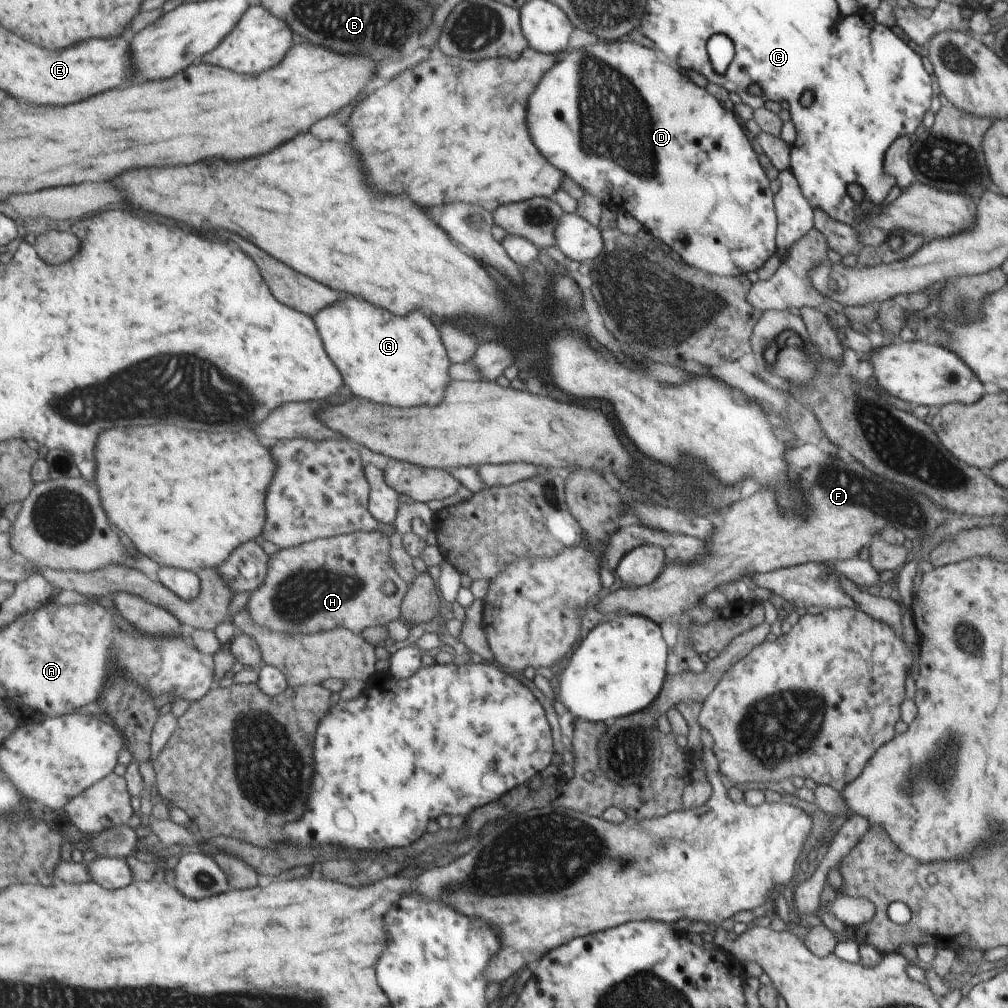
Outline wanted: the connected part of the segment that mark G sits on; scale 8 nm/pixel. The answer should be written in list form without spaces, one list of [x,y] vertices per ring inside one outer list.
[[[345,295],[337,304],[312,316],[325,350],[344,374],[345,389],[357,398],[399,408],[435,406],[453,382],[448,376],[452,360],[439,330],[419,312],[393,316],[361,298]]]

